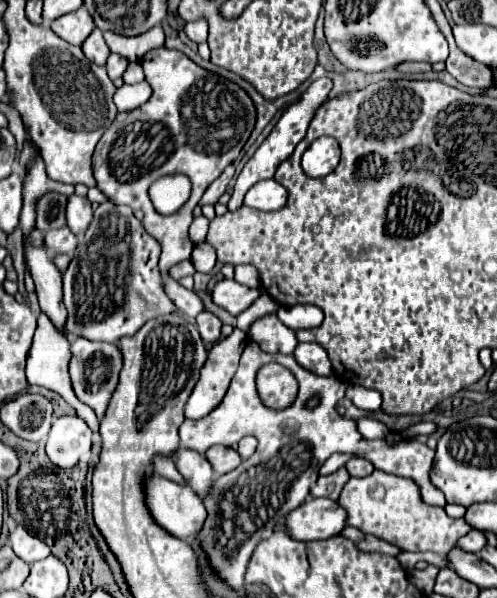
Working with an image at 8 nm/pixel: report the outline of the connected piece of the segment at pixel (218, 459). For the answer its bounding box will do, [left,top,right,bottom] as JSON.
[206,445,242,475]

